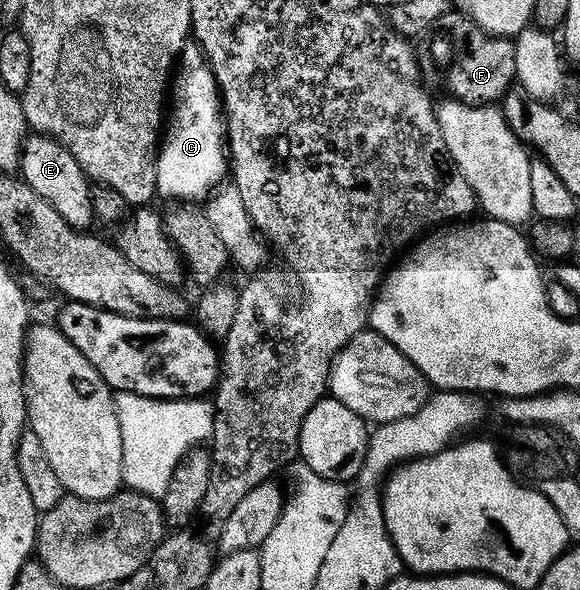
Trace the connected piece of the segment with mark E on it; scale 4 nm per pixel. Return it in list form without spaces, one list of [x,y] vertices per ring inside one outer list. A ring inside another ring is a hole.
[[[29,133],[24,139],[24,150],[20,153],[18,174],[26,185],[42,196],[42,200],[46,200],[46,204],[50,204],[50,208],[54,208],[54,212],[58,212],[58,216],[62,216],[62,220],[66,220],[66,224],[70,224],[70,228],[87,231],[91,227],[88,225],[93,224],[94,215],[90,180],[82,172],[78,160],[74,160],[62,144],[45,134]]]

